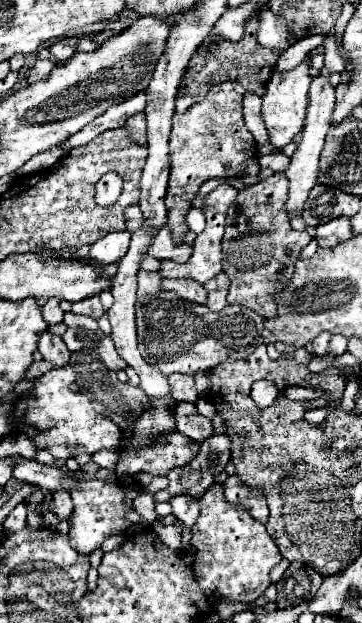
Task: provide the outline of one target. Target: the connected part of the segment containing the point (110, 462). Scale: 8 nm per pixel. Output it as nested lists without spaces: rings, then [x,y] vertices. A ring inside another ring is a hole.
[[[116,448],[100,450],[100,452],[92,454],[92,460],[94,460],[98,466],[102,466],[102,468],[114,470],[114,468],[116,468]]]

